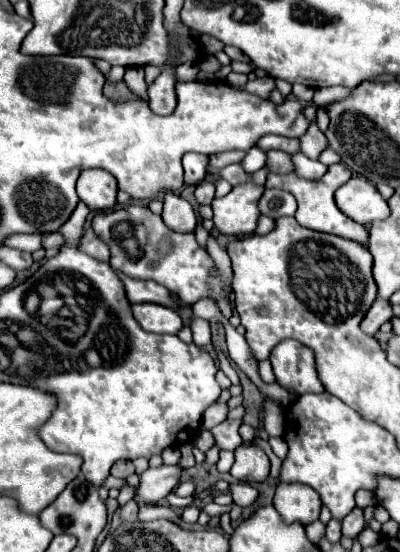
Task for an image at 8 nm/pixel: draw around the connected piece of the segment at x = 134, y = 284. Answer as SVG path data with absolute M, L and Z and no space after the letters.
M114 270L118 274L118 278L122 280L124 284L124 290L126 290L126 296L130 300L130 304L140 304L140 302L156 302L156 304L164 304L164 306L170 306L170 308L178 308L174 298L170 296L170 292L160 286L158 282L154 280L136 280L136 278L130 278L126 274L122 274L120 270Z

